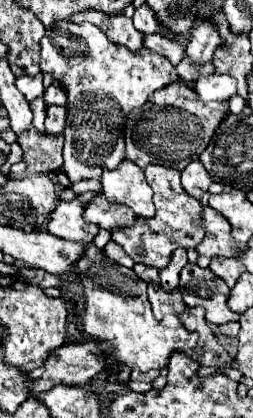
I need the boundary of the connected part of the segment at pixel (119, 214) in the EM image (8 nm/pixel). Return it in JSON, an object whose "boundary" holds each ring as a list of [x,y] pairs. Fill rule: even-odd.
{"boundary":[[[98,194],[84,206],[84,218],[104,230],[112,230],[114,226],[132,226],[136,222],[136,214],[118,202],[108,202],[104,194]]]}

